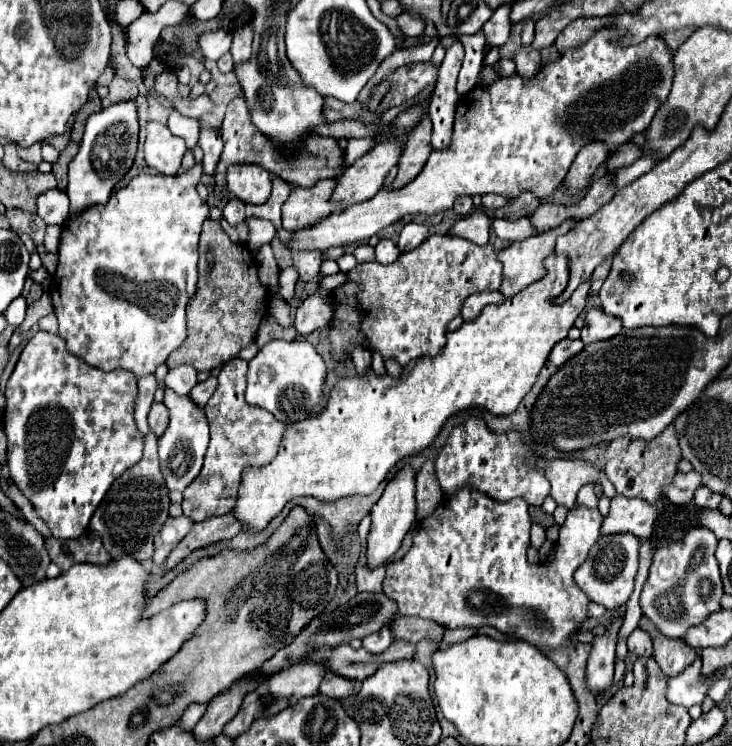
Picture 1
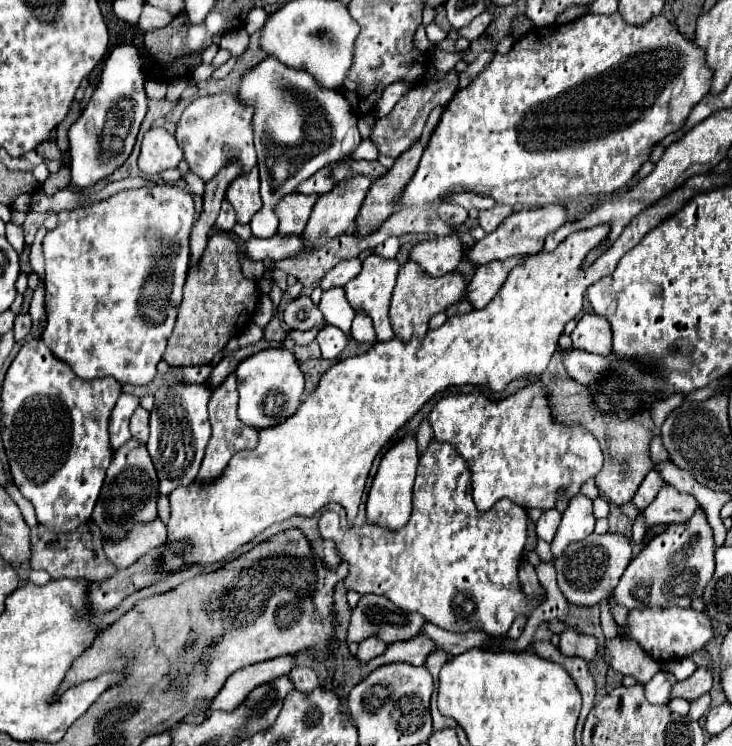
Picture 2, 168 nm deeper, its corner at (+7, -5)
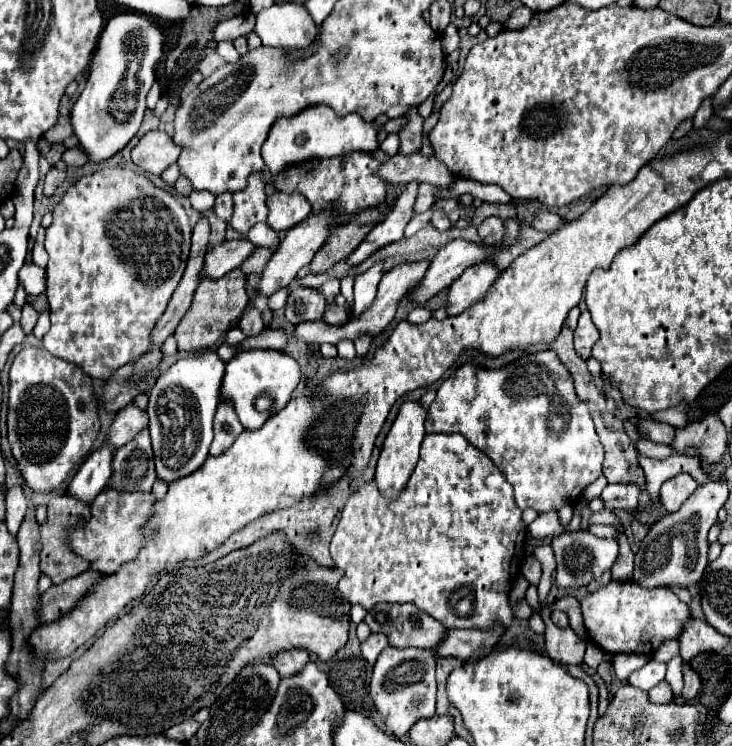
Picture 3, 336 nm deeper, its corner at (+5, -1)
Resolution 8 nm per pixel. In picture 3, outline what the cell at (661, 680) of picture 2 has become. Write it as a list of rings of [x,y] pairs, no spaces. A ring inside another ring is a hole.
[[[651,659],[639,671],[635,671],[631,675],[631,679],[627,679],[627,683],[633,687],[639,687],[641,691],[649,691],[651,687],[655,687],[663,679],[665,679],[665,663]]]

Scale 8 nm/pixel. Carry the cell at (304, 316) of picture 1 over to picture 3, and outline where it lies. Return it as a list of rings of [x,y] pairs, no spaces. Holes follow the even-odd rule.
[[[291,285],[287,305],[285,305],[285,319],[293,325],[305,323],[305,321],[317,321],[323,317],[327,307],[327,301],[321,291]]]

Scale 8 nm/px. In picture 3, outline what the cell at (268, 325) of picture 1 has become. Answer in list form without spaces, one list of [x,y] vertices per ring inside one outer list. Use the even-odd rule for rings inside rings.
[[[335,305],[335,307],[327,307],[323,319],[325,319],[327,323],[331,323],[331,325],[343,325],[343,323],[349,321],[349,317],[351,317],[351,309],[349,309],[349,307],[339,307],[339,305]]]

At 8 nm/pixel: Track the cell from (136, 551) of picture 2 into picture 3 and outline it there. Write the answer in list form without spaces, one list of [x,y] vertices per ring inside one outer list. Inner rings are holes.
[[[115,487],[103,489],[91,503],[91,519],[83,527],[69,529],[71,551],[91,563],[91,571],[97,573],[115,573],[123,563],[135,559],[139,547],[143,545],[143,525],[151,517],[155,497],[153,493],[125,493]]]

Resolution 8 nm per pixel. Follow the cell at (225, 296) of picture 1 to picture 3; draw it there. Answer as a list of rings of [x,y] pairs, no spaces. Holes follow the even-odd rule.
[[[229,271],[225,277],[211,281],[211,279],[201,279],[193,303],[181,323],[177,325],[175,339],[179,345],[179,351],[183,353],[201,353],[205,349],[211,349],[217,341],[221,341],[223,333],[229,329],[231,321],[235,321],[241,311],[245,309],[249,301],[249,295],[245,291],[245,273],[243,271]]]

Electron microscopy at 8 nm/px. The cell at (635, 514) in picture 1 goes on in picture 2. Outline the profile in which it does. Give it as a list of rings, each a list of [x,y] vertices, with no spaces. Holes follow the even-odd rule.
[[[669,485],[661,489],[657,499],[647,509],[641,511],[641,517],[645,519],[645,529],[651,529],[659,523],[687,523],[689,517],[693,517],[699,509],[699,503],[691,495],[679,493]]]

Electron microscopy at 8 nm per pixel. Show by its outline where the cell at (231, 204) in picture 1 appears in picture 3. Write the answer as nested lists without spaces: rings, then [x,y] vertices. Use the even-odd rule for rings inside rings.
[[[225,191],[223,195],[217,195],[215,199],[215,205],[213,205],[213,211],[219,219],[225,219],[229,221],[231,215],[233,215],[233,199],[231,199],[231,193]]]

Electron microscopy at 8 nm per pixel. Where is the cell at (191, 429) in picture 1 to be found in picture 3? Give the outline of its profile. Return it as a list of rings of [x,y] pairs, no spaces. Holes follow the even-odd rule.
[[[215,349],[183,357],[173,363],[149,391],[149,429],[155,451],[157,477],[171,483],[197,471],[209,455],[213,441],[213,415],[219,405],[219,389],[225,363]]]

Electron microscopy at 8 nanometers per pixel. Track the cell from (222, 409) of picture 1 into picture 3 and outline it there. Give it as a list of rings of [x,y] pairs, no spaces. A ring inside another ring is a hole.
[[[221,403],[217,407],[215,419],[213,419],[213,431],[215,431],[215,437],[213,437],[209,453],[211,455],[221,455],[225,449],[229,449],[233,445],[237,435],[243,431],[243,425],[239,423],[231,405]]]

